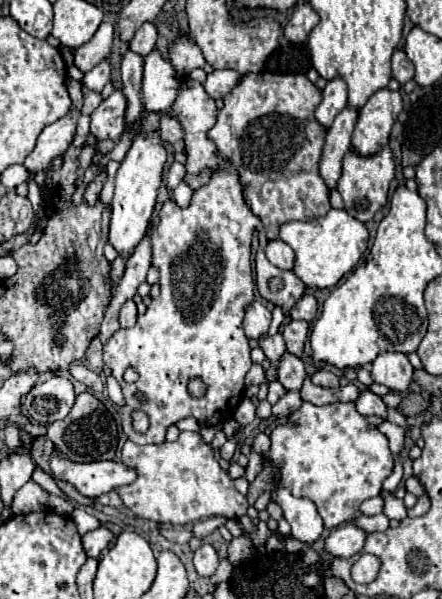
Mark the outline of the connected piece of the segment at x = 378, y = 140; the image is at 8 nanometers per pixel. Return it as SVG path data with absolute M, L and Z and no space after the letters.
M378 90L358 110L358 122L352 132L352 148L358 156L374 156L390 140L390 128L402 110L400 92Z

